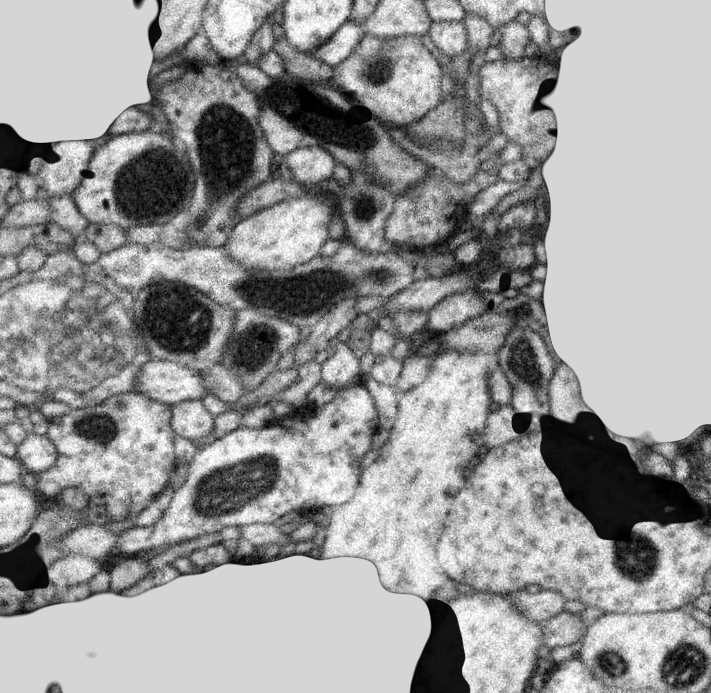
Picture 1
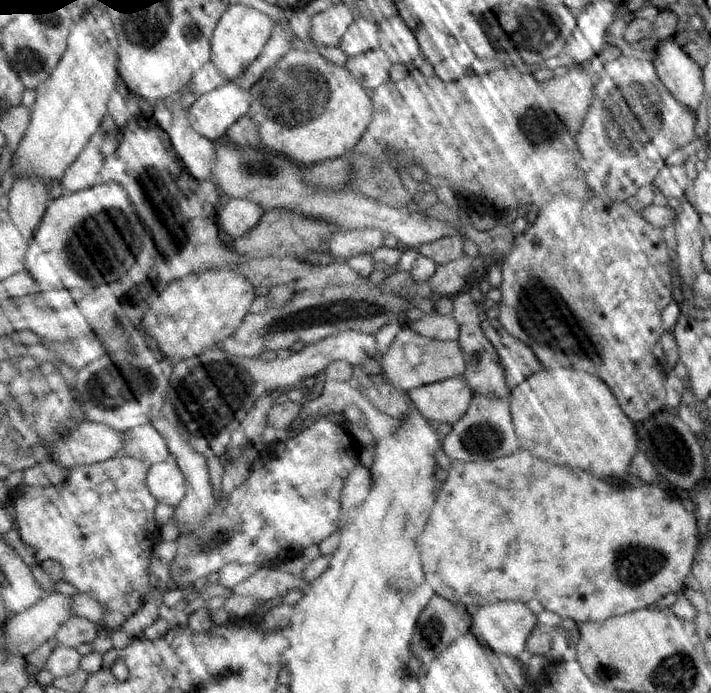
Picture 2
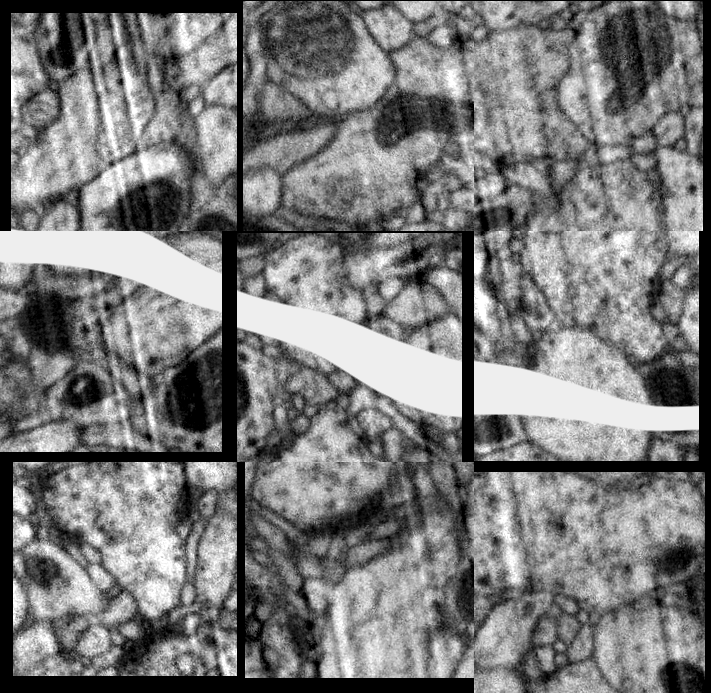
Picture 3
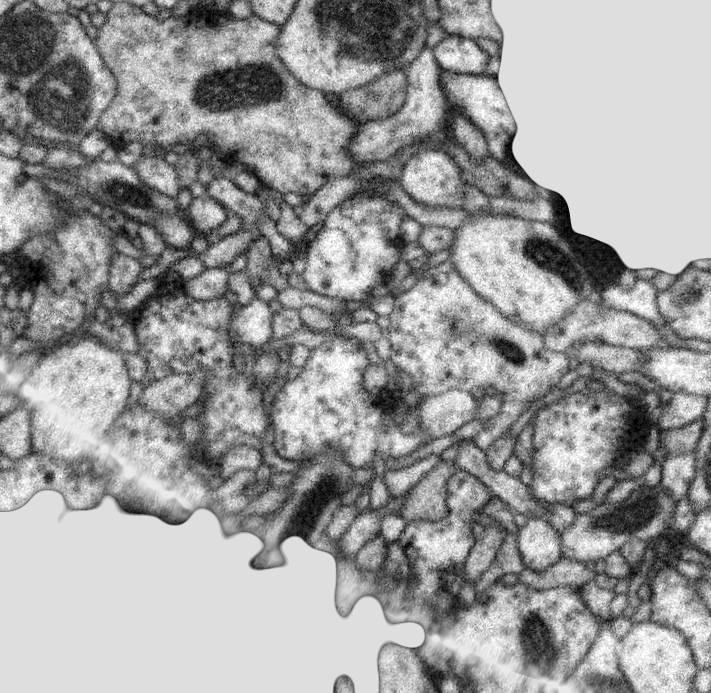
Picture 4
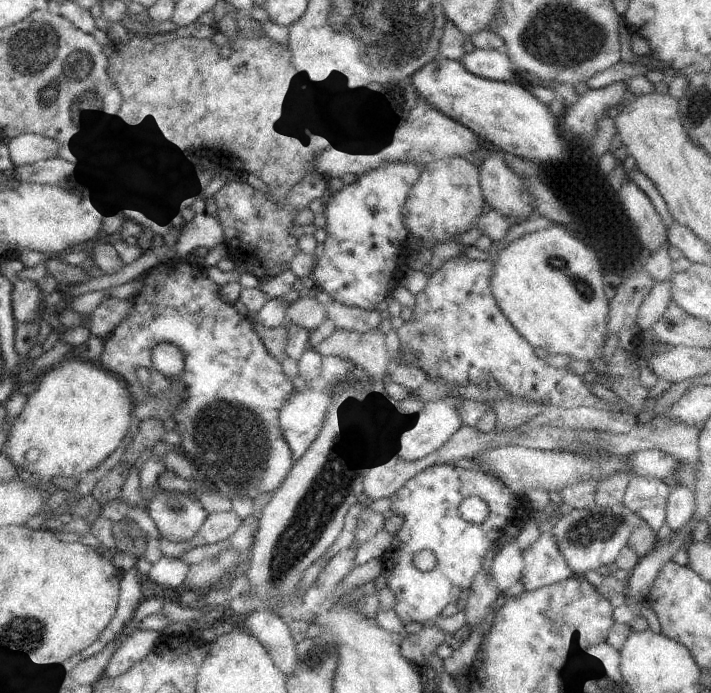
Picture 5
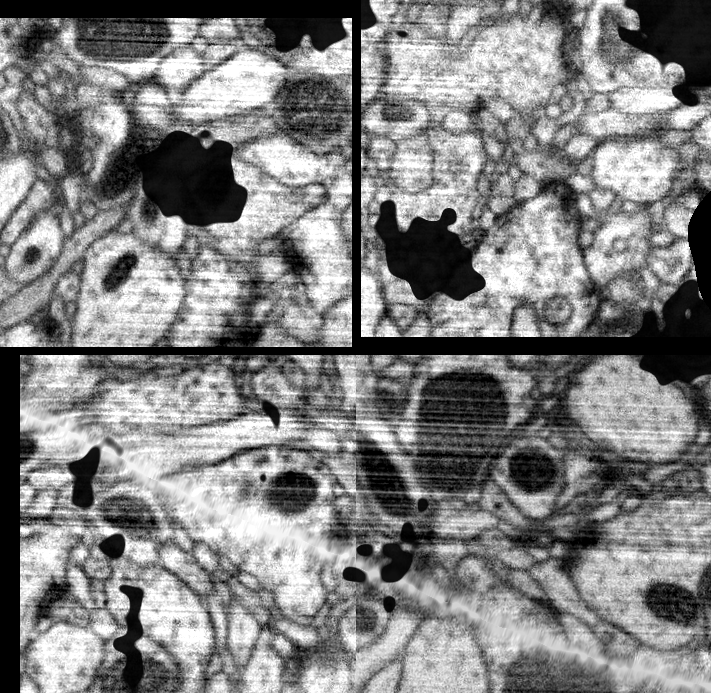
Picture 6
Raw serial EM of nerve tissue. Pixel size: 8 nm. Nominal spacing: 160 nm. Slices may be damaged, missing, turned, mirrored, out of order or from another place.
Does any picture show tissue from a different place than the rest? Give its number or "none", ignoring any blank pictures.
none

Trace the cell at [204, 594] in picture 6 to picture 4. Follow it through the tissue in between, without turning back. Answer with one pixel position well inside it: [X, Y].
[539, 545]

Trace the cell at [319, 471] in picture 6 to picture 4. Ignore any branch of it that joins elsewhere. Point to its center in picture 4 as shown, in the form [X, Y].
[430, 548]

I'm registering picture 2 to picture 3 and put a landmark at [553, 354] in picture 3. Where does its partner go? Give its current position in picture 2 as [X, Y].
[541, 405]

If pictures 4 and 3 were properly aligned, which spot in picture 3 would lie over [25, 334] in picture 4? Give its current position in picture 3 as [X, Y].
[647, 338]

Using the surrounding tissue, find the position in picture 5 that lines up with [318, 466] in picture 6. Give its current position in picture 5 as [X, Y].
[399, 484]

